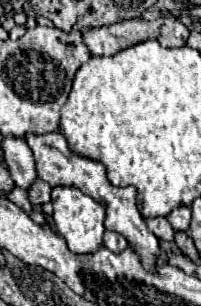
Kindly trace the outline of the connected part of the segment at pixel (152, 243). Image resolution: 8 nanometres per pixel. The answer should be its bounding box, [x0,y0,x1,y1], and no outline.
[26,131,162,273]

